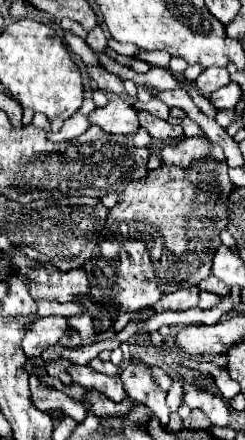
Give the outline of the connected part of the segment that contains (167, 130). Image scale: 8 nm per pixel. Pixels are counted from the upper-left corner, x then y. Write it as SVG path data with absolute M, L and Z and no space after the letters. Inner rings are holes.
M138 111L140 125L154 137L154 139L176 139L182 135L182 125L170 125L164 119L150 115L148 111Z

